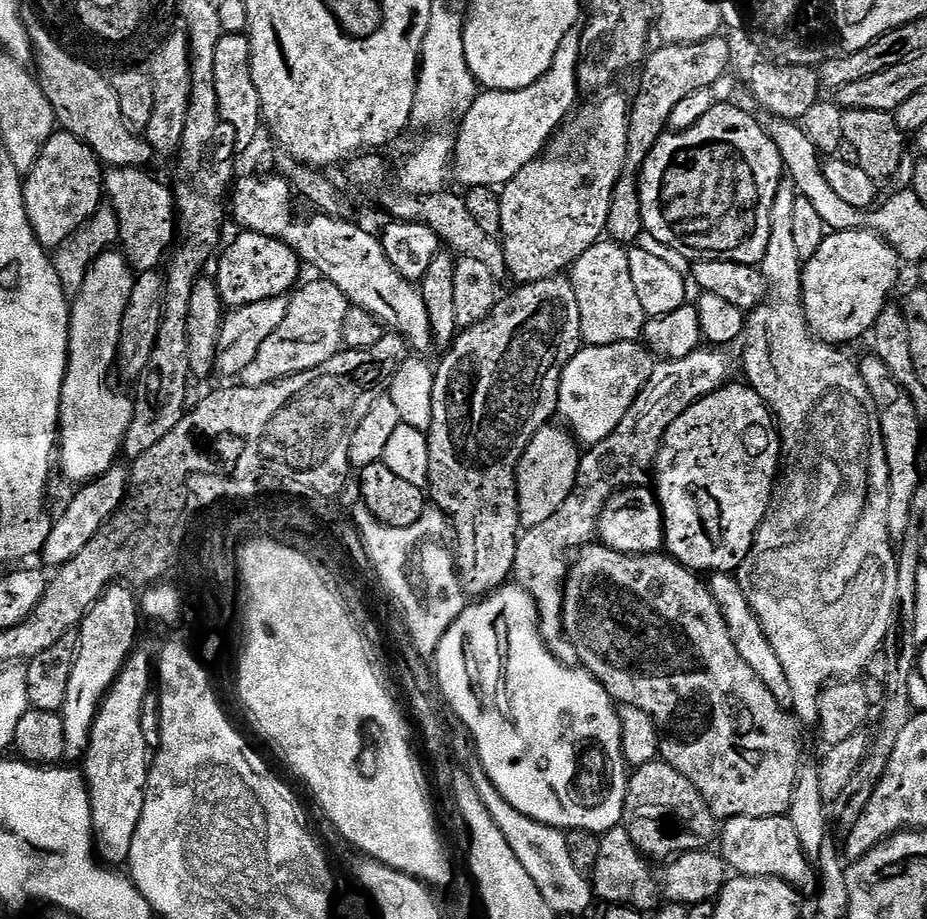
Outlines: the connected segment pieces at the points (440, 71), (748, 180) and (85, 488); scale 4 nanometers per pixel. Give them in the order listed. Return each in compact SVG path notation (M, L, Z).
M433 11L432 21L428 24L428 33L424 39L424 47L420 53L418 75L416 78L416 101L412 107L411 123L436 124L447 118L451 112L463 113L472 105L478 95L478 85L468 68L464 57L464 33L459 19L455 20L448 12Z
M716 103L709 112L702 114L702 118L698 118L698 122L694 122L694 126L690 126L686 130L681 132L665 131L658 138L653 149L650 150L649 156L645 158L644 165L638 172L643 231L647 235L652 235L658 243L665 244L668 248L685 248L688 252L697 252L695 255L700 258L729 260L730 262L756 266L763 261L768 249L770 226L772 225L772 207L774 206L776 191L780 189L780 181L785 166L780 157L778 146L768 136L765 125L763 123L760 125L750 113L743 112L742 109L735 108L732 104L724 103Z
M120 466L113 467L112 471L97 480L90 480L87 484L75 489L76 497L64 508L64 513L57 520L51 521L48 529L48 537L42 549L42 557L51 566L59 566L70 562L74 554L78 554L98 534L98 530L110 519L120 505L124 503L124 497L128 491L129 477L120 469Z

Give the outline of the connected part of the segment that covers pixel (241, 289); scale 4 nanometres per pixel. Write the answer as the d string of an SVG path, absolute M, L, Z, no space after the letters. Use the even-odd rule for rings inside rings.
M241 231L240 237L223 249L219 257L220 265L216 268L214 281L219 293L219 299L228 303L229 309L235 310L263 300L275 300L291 293L297 287L296 279L300 276L302 263L294 250L282 241L272 240L257 232Z

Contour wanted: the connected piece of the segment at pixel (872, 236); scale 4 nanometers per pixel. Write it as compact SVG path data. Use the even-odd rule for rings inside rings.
M835 232L826 235L802 268L804 319L825 344L848 346L851 340L873 331L880 311L896 284L898 255L873 232Z

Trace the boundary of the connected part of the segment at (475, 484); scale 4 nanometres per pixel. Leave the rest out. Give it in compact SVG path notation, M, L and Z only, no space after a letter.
M555 274L541 280L534 280L530 284L520 284L517 292L512 292L508 297L497 299L492 311L484 320L476 324L469 324L453 340L445 351L447 352L439 366L435 367L432 381L432 420L427 432L428 452L430 462L429 487L433 503L446 513L454 525L455 535L460 535L464 543L464 552L455 553L456 573L460 578L461 589L468 592L472 598L483 598L489 592L495 592L501 584L505 583L513 575L515 566L516 541L522 531L520 523L520 498L516 495L516 467L520 464L520 456L526 450L526 446L534 438L534 434L540 428L549 423L548 415L553 415L554 401L558 396L560 386L560 370L570 355L571 346L575 340L581 339L580 317L574 311L576 295L572 290L572 281L567 275Z

